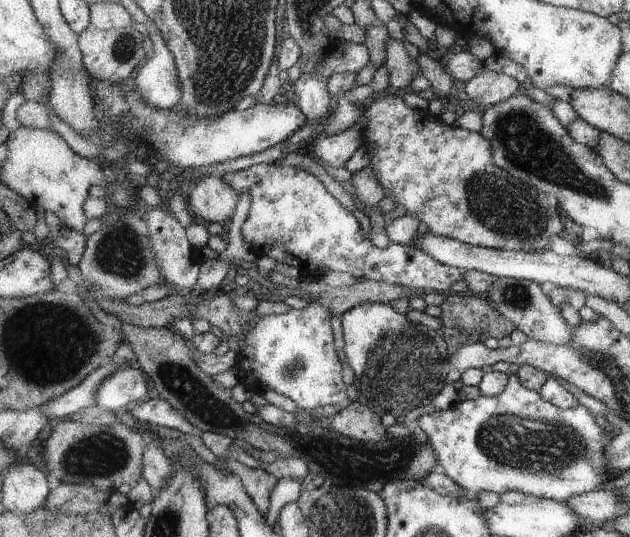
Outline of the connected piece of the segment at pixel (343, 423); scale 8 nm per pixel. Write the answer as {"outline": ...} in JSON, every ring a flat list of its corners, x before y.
{"outline":[[358,401,338,411,332,418,330,429,355,441,379,442,387,437,380,417]]}

